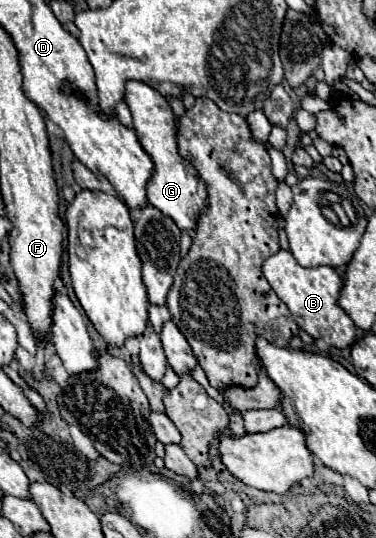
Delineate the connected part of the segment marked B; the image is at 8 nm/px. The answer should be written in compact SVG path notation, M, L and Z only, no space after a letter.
M277 251L275 255L263 261L263 275L269 281L277 297L289 307L297 325L305 329L313 339L323 339L333 347L349 347L355 339L355 323L349 315L337 305L337 295L341 289L341 277L333 267L301 267L291 251Z

